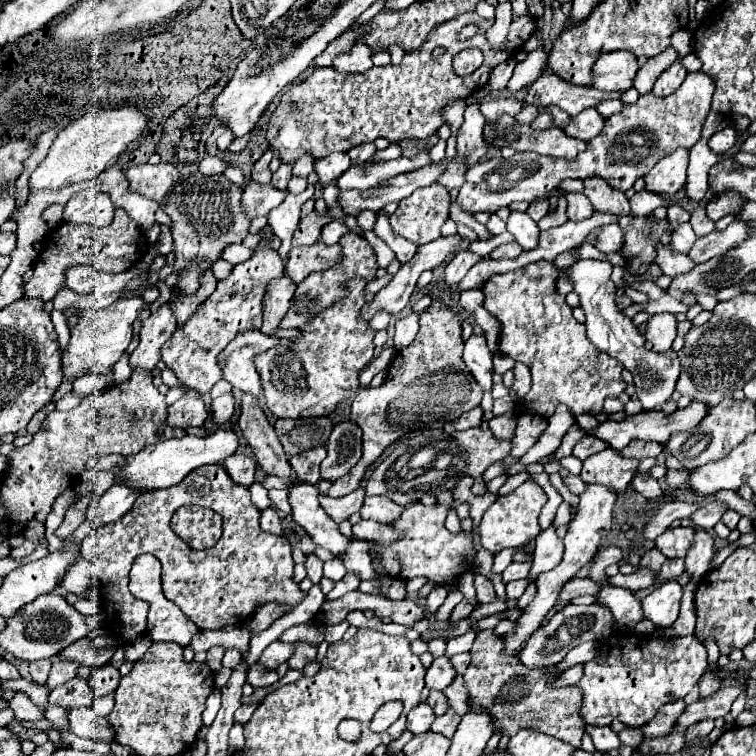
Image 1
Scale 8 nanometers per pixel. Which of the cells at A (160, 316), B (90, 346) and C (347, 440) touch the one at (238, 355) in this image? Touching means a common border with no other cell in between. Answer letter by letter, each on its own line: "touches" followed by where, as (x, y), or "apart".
A: apart
B: apart
C: apart

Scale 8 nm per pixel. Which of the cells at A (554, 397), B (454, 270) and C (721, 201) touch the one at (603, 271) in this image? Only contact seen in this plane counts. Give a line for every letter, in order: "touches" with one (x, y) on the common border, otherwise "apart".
A: touches (599, 349)
B: apart
C: apart

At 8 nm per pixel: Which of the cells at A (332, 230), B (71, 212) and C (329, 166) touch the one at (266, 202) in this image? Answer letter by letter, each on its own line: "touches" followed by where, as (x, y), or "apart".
A: apart
B: apart
C: apart

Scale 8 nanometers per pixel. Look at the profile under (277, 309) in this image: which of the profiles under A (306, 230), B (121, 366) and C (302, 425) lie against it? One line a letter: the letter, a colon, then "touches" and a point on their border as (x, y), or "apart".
A: apart
B: apart
C: apart

